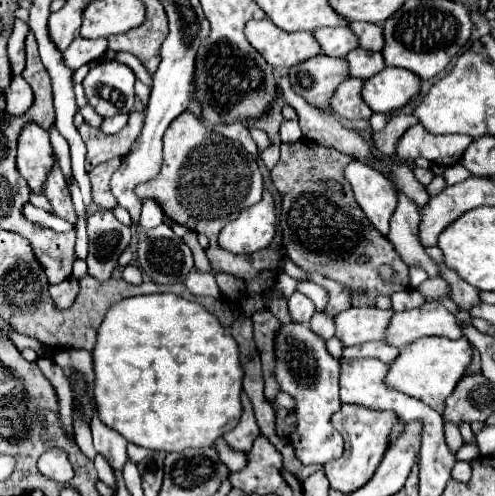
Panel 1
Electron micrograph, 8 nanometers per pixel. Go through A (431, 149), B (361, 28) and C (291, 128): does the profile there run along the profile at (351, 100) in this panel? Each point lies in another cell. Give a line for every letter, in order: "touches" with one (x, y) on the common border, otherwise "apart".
A: apart
B: apart
C: apart

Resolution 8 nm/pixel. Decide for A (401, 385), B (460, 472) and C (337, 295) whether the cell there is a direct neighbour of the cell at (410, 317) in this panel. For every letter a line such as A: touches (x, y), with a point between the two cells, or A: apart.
A: touches (431, 336)
B: apart
C: apart

